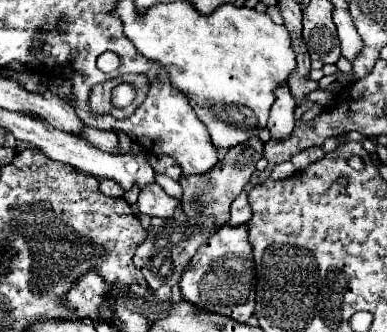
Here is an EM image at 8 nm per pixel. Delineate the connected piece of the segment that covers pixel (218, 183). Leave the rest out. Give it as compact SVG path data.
M259 136L229 148L229 152L223 158L223 164L219 170L211 170L207 174L199 174L199 176L183 176L179 180L179 184L183 186L183 212L191 218L201 216L201 214L211 214L215 216L215 220L221 224L225 224L229 220L229 206L231 202L241 194L243 186L249 182L257 160L263 156L263 142L259 140Z

